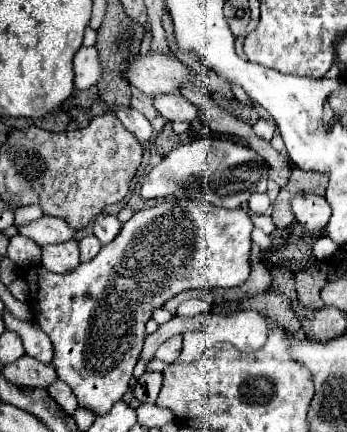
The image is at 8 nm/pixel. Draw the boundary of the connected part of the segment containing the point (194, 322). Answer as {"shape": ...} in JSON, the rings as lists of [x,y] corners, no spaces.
{"shape":[[[237,311],[237,313],[231,313],[231,315],[201,313],[201,315],[195,315],[195,317],[179,317],[179,315],[175,315],[169,323],[159,325],[159,329],[145,339],[141,357],[143,359],[153,359],[153,355],[155,355],[157,347],[161,345],[161,341],[165,341],[165,339],[169,339],[173,335],[185,335],[189,331],[207,331],[207,333],[213,333],[217,342],[227,341],[227,343],[235,345],[239,351],[255,351],[257,347],[261,347],[265,343],[265,335],[267,335],[265,319],[259,317],[259,313],[255,313],[255,311]]]}

